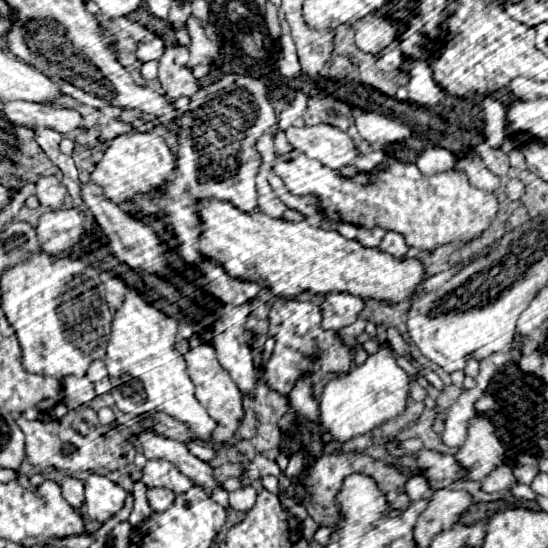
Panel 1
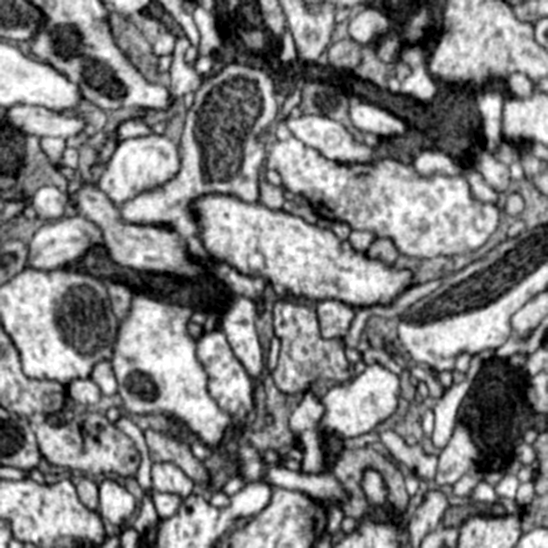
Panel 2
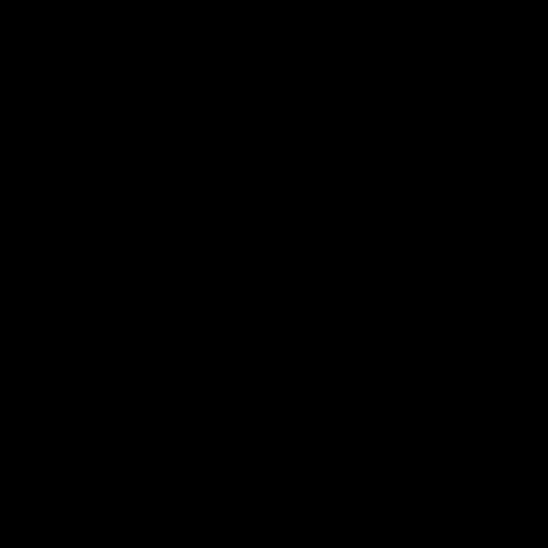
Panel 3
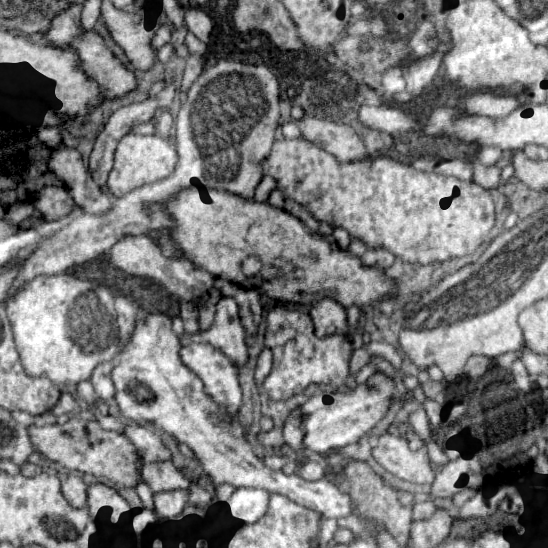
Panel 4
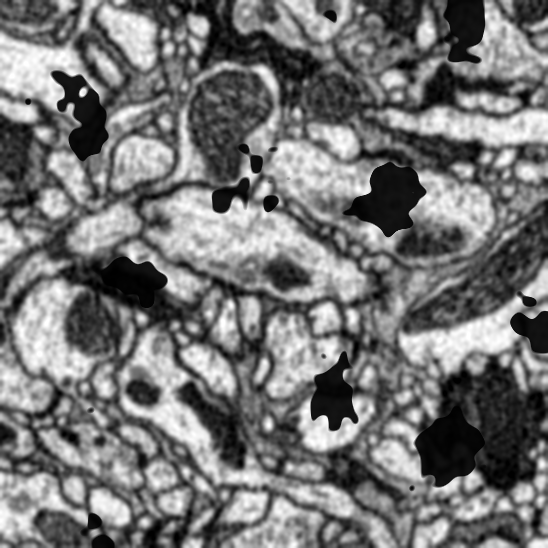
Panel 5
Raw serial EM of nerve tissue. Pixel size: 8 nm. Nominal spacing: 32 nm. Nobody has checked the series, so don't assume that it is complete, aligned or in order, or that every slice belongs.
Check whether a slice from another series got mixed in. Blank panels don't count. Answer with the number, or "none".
none

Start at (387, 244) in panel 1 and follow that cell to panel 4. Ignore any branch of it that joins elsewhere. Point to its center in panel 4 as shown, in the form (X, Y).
(381, 259)

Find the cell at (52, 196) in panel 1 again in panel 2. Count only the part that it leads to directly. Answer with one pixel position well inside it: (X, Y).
(50, 204)

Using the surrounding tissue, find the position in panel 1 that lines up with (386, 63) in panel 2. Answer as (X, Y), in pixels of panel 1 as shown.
(392, 72)

